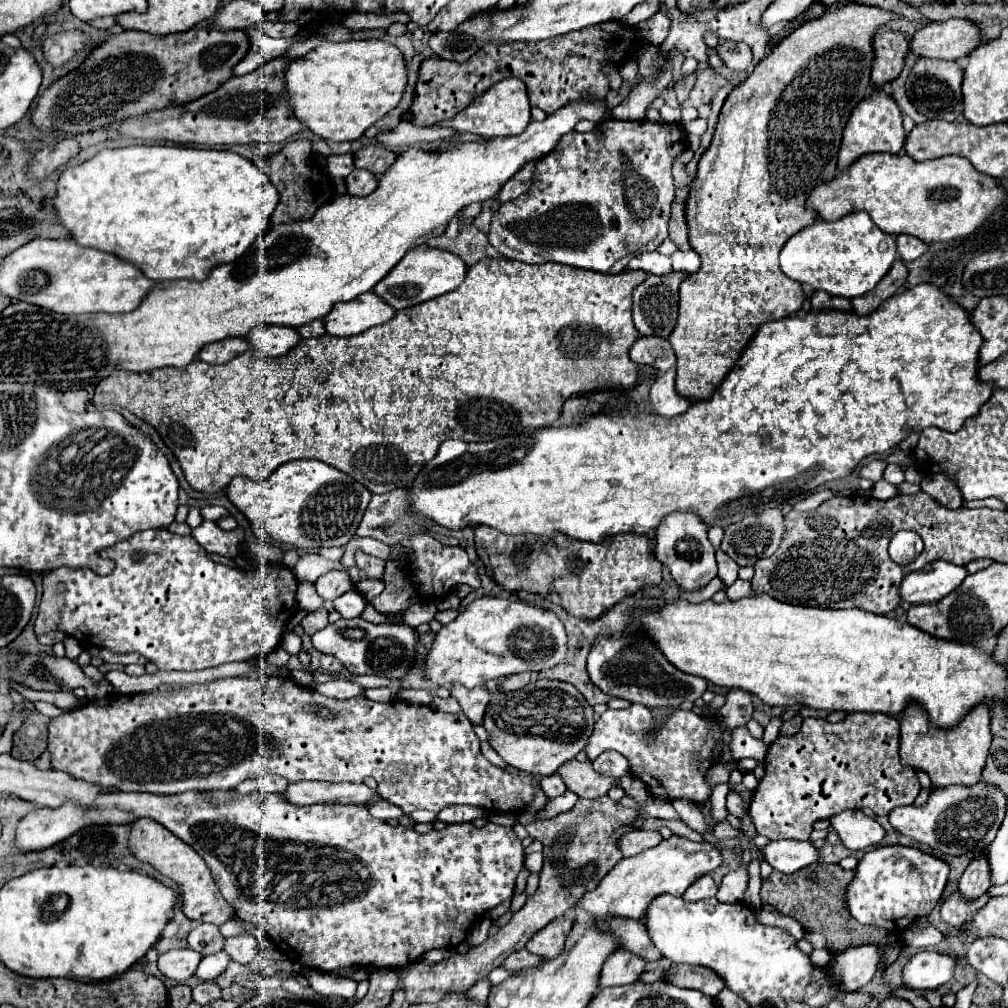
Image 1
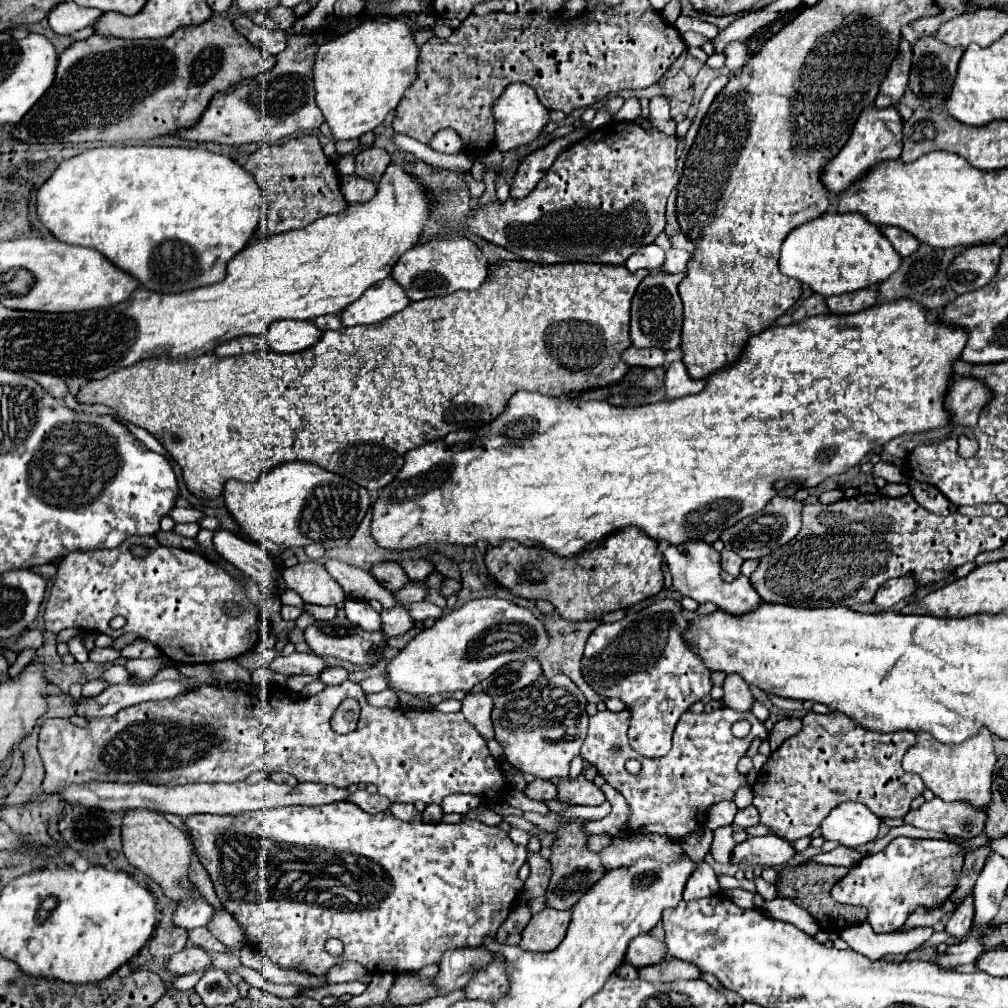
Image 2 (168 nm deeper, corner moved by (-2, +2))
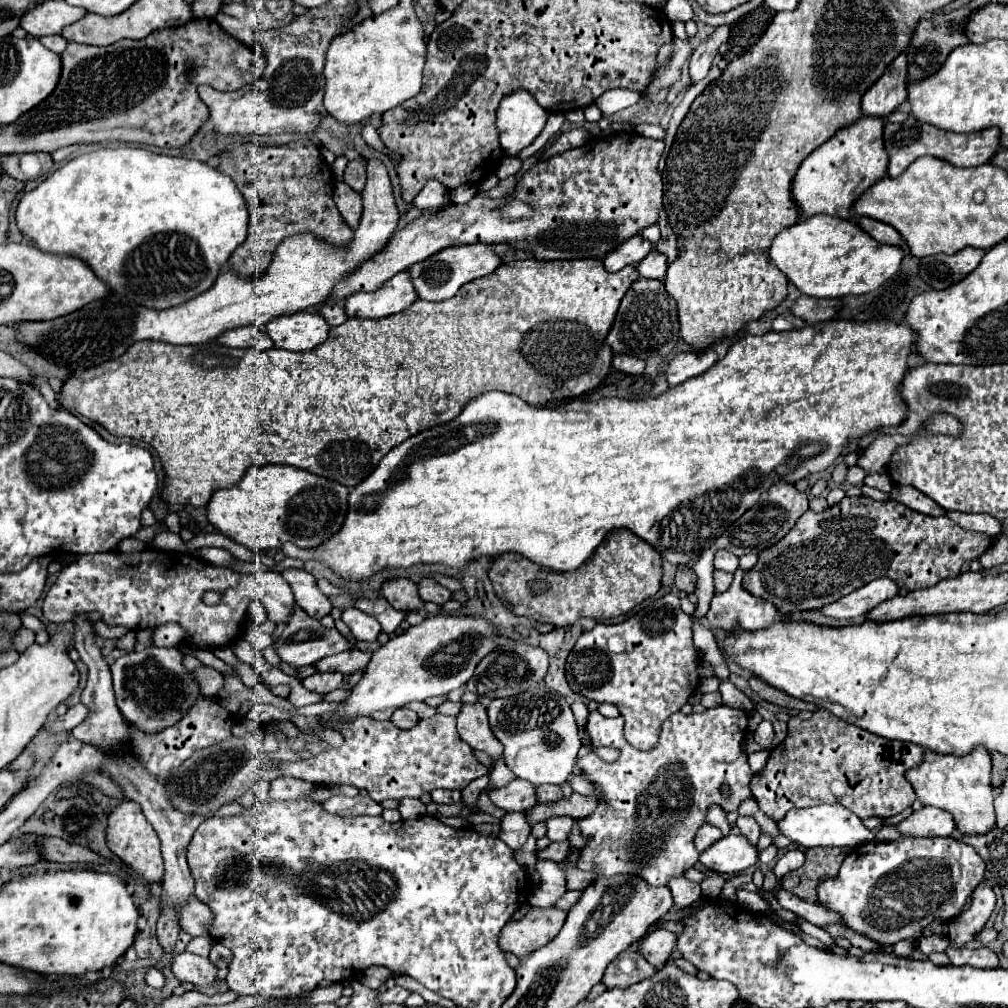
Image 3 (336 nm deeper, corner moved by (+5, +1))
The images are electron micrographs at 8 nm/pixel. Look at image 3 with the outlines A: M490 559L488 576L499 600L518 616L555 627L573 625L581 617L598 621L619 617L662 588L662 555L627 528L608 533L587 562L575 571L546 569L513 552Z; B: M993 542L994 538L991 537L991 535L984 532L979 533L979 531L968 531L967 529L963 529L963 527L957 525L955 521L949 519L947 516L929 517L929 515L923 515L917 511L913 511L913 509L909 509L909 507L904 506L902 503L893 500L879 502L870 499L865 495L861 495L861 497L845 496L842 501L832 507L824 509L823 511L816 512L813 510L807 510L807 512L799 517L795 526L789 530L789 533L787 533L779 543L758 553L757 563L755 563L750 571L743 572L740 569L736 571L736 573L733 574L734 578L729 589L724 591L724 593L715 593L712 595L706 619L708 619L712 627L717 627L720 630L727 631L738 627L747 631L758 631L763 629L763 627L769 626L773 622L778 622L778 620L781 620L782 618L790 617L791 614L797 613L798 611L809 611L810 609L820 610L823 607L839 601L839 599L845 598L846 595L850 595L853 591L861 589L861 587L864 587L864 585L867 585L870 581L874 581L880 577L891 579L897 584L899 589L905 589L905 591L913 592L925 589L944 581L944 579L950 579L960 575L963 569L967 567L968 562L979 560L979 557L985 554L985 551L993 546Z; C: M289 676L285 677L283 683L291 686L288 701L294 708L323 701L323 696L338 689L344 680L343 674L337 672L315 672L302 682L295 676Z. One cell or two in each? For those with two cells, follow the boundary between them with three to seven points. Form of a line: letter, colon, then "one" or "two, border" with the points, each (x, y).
A: one
B: two, border (744, 572), (741, 585), (753, 595), (767, 599), (777, 610), (787, 616)
C: two, border (302, 682), (307, 689), (323, 695)

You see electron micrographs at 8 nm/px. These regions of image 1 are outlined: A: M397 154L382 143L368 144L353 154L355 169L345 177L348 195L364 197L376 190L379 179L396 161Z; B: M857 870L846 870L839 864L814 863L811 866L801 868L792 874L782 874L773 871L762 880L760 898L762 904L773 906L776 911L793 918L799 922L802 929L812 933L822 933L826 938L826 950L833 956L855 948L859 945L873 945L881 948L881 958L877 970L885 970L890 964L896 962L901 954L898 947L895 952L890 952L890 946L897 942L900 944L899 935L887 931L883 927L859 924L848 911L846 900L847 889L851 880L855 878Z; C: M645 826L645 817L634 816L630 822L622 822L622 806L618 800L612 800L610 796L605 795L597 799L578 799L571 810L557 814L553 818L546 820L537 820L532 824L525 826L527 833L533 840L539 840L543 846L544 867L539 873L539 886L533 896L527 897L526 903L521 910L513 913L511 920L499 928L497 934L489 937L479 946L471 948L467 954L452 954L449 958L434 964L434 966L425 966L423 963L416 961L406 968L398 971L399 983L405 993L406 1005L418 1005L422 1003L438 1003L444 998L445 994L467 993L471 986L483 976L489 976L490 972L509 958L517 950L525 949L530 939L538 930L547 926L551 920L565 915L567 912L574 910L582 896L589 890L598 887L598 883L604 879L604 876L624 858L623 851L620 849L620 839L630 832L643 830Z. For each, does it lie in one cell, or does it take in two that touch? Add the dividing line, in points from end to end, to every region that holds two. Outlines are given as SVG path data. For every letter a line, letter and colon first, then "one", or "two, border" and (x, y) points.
A: two, border (355, 168), (365, 168), (378, 179)
B: one
C: one

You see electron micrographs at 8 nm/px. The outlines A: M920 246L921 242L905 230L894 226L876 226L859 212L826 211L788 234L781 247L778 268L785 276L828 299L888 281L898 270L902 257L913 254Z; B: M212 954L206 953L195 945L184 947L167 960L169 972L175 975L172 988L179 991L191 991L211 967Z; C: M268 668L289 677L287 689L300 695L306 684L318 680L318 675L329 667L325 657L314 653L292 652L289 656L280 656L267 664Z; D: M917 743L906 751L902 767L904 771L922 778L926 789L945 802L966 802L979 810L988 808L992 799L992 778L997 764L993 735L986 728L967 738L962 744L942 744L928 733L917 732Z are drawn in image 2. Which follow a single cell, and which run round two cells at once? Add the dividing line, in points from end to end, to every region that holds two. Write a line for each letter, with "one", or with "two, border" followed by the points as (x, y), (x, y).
A: two, border (880, 227), (879, 230), (893, 248), (903, 256)
B: two, border (204, 971), (199, 969), (192, 973), (175, 975)
C: two, border (317, 675), (292, 674), (288, 676)
D: one

